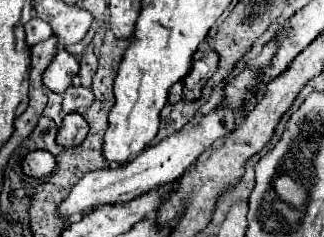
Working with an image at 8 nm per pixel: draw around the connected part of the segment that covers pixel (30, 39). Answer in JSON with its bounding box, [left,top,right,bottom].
[26,17,54,45]

